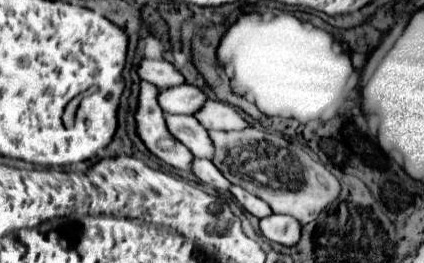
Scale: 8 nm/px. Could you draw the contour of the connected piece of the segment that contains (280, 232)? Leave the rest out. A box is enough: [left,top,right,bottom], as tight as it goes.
[261,215,301,245]

